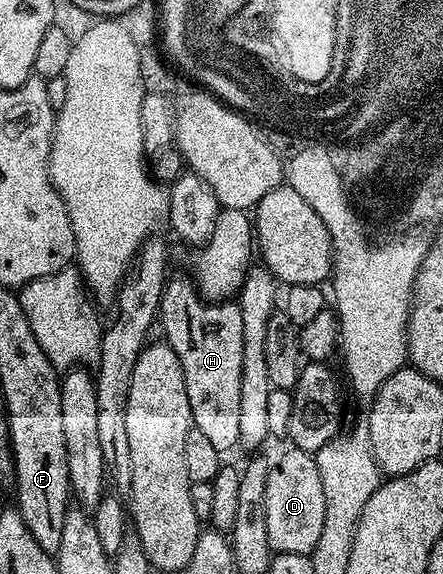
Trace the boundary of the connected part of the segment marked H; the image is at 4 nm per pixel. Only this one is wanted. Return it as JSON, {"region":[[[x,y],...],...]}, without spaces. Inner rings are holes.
{"region":[[[173,276],[165,284],[160,300],[159,328],[164,328],[163,340],[178,355],[182,363],[182,375],[186,383],[186,395],[190,399],[192,423],[195,429],[206,435],[207,441],[218,447],[221,455],[228,455],[240,444],[238,425],[242,404],[242,311],[235,300],[209,301],[205,299],[191,276]]]}

